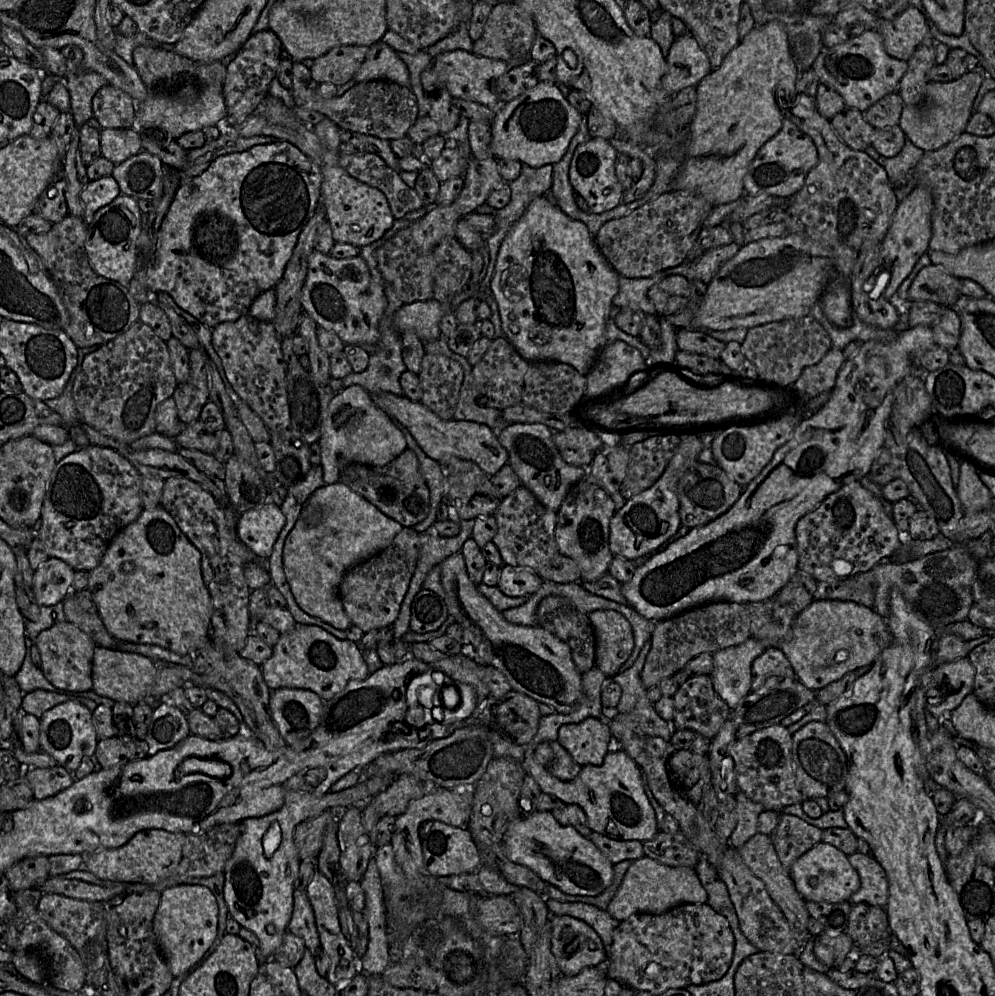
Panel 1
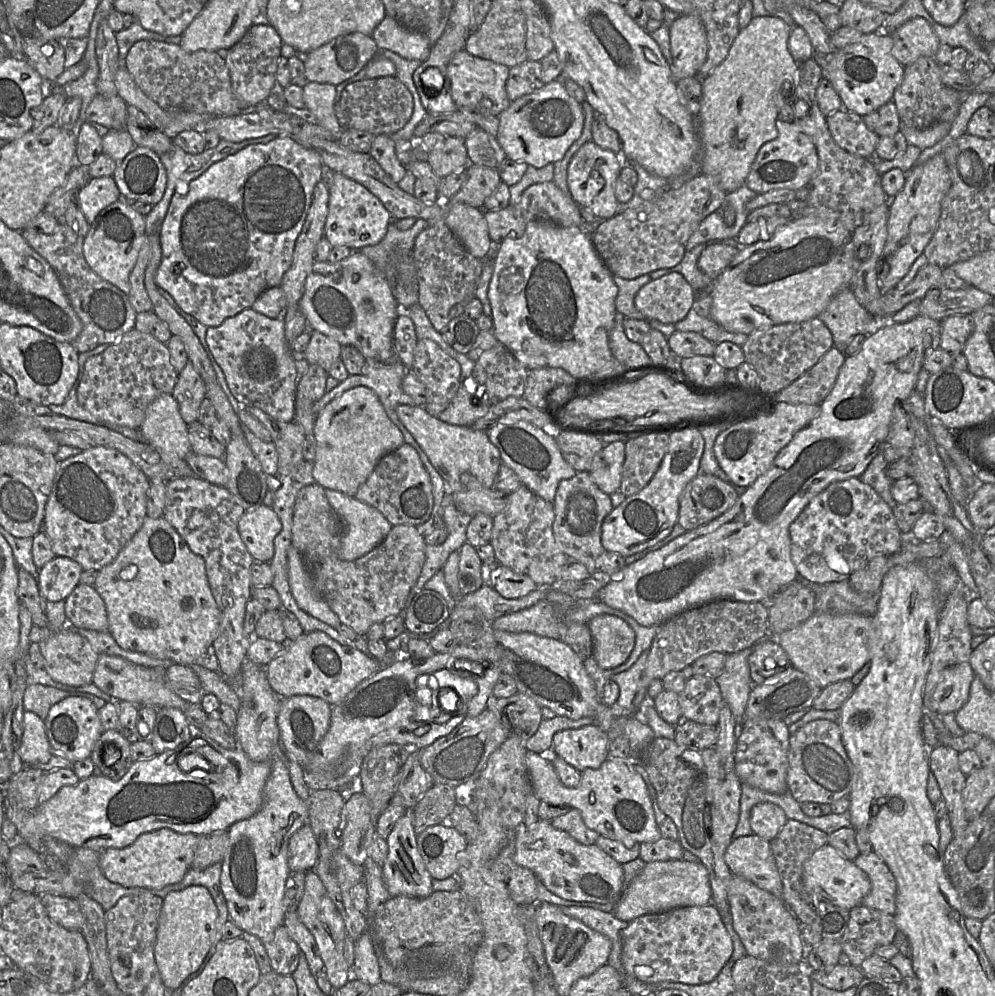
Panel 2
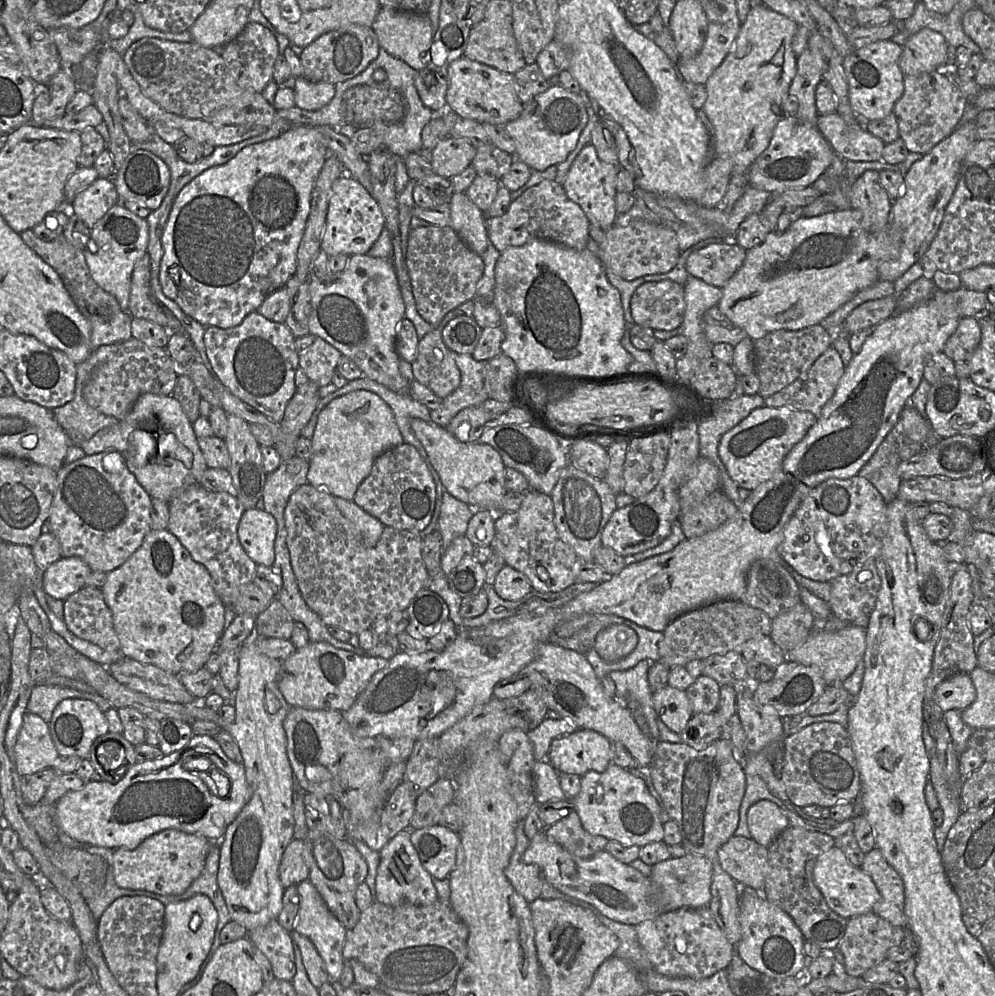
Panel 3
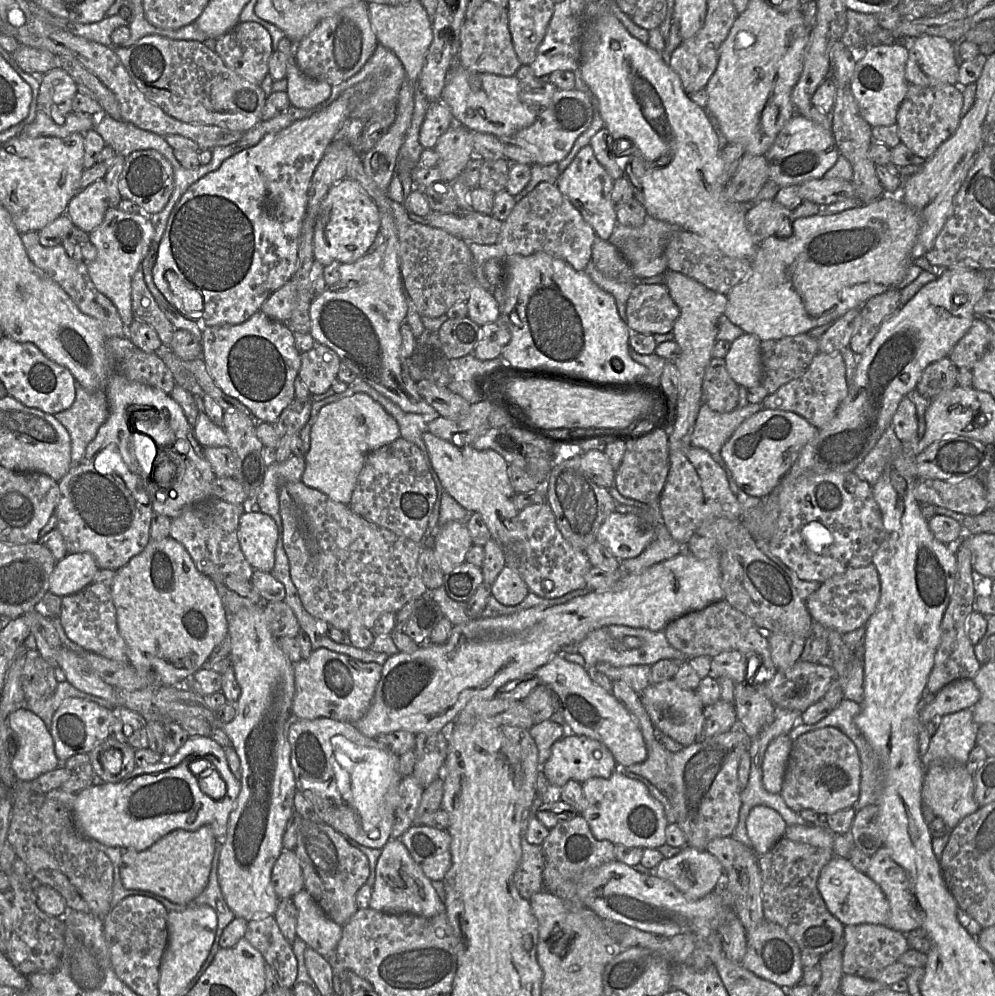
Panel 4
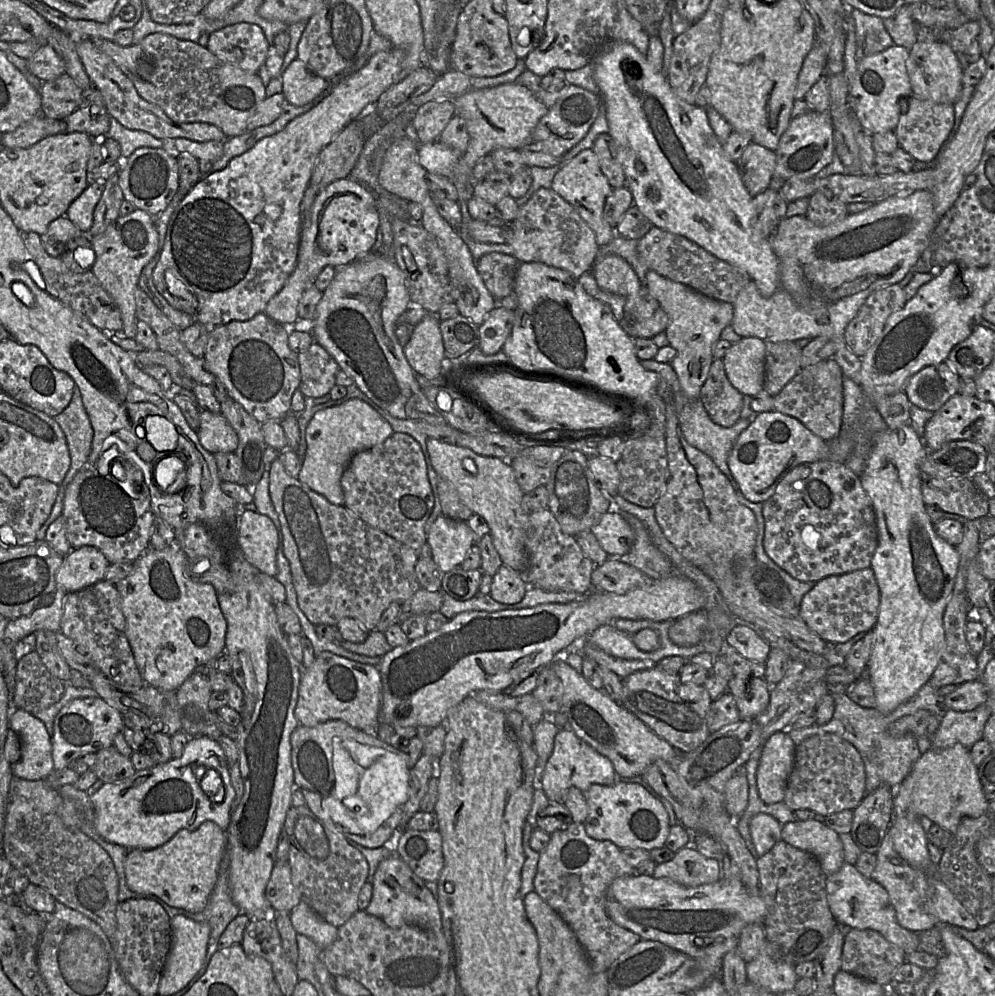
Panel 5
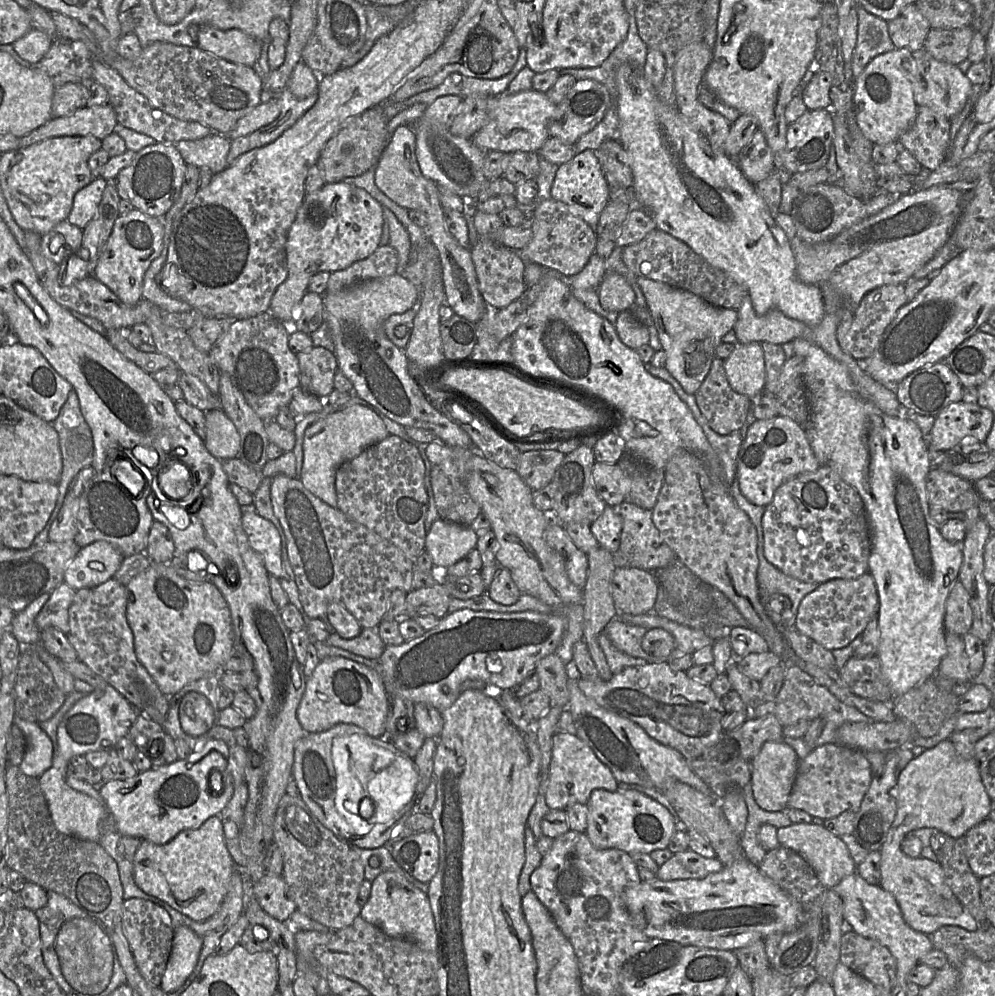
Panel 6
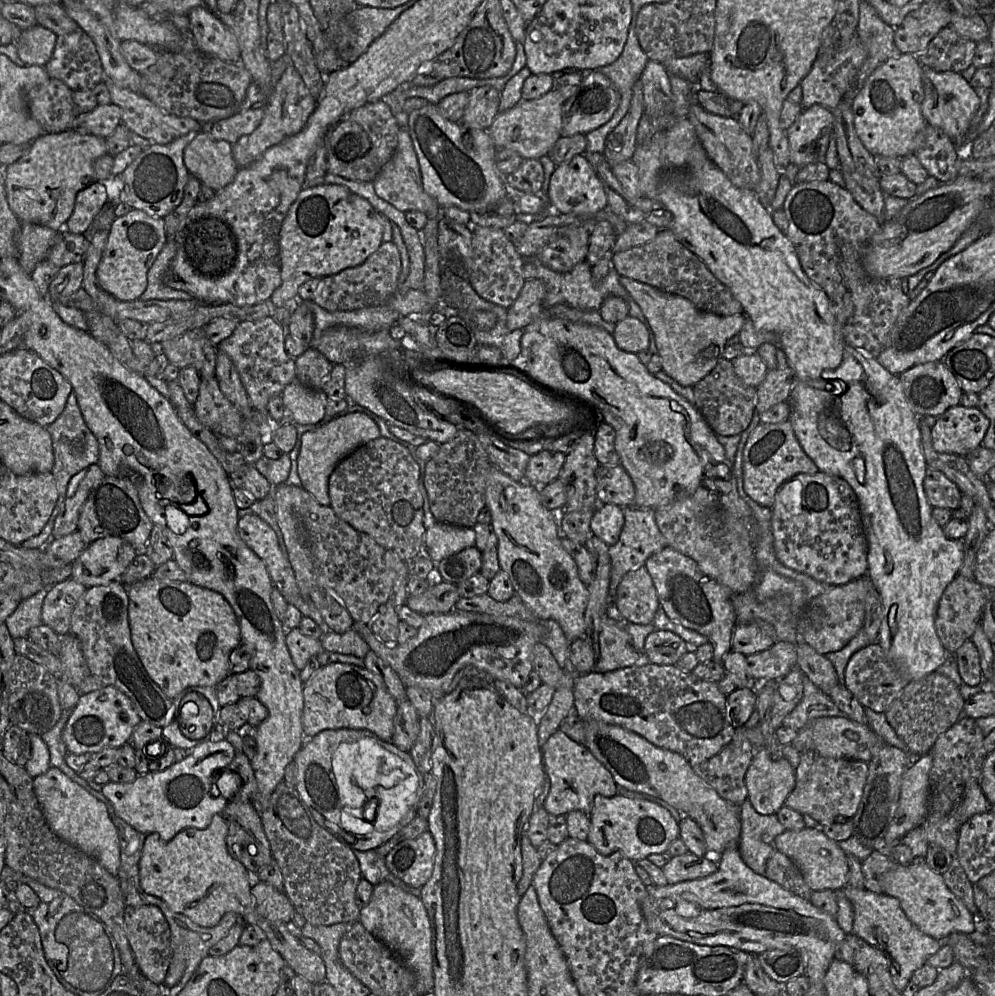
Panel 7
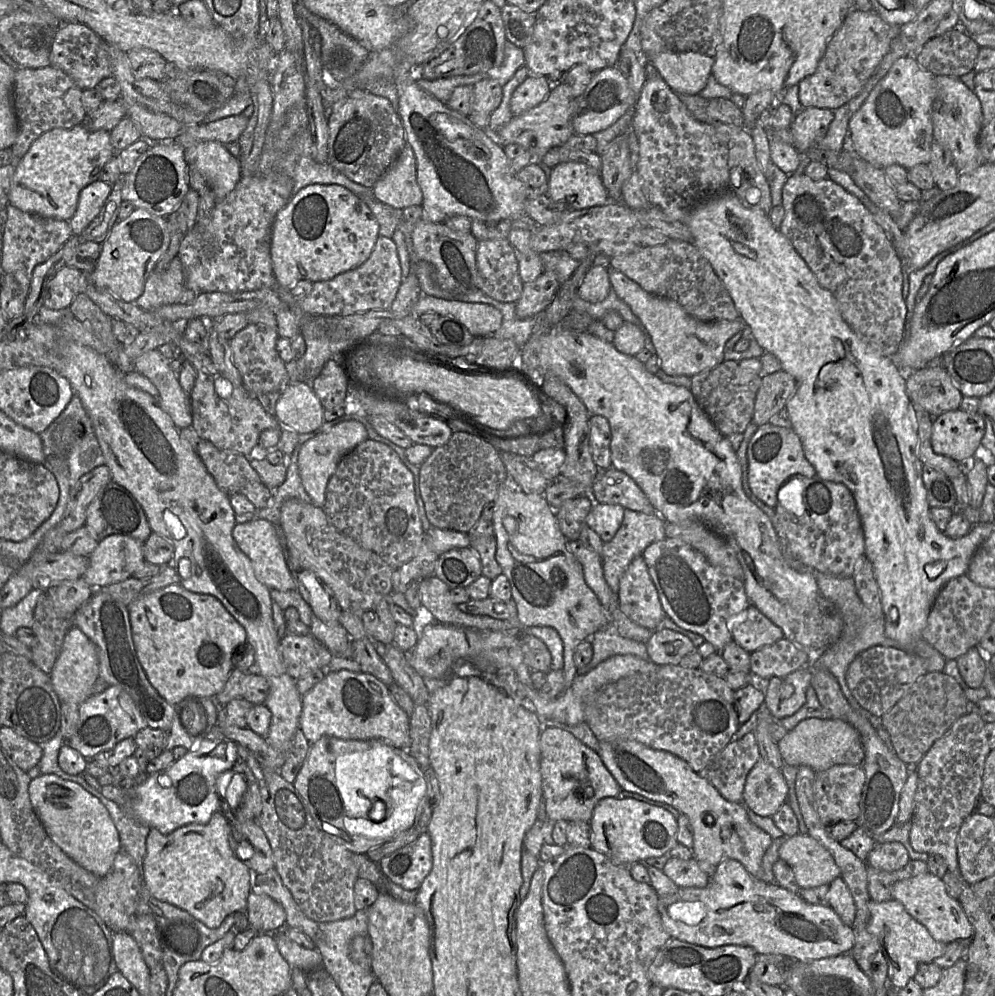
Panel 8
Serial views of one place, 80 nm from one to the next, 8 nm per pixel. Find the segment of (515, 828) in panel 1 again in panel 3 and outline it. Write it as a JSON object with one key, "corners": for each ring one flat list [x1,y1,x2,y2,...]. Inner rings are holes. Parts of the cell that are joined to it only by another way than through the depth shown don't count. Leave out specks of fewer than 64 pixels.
{"corners":[[544,831,529,840,522,861,538,865,546,880,557,890,592,905,598,914,614,921,637,925,659,915,654,909,654,886,649,877,621,863,605,850,589,858,576,857,559,844,549,841]]}

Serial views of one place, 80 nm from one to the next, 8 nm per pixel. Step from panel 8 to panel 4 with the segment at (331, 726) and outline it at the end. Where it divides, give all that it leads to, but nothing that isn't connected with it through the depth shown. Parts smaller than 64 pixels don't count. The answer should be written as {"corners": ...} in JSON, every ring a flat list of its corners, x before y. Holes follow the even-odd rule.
{"corners":[[319,648,307,659,293,665,295,691,292,711,298,719,314,720,331,718,355,723,369,710,377,684,381,678,382,665,365,663,347,655]]}

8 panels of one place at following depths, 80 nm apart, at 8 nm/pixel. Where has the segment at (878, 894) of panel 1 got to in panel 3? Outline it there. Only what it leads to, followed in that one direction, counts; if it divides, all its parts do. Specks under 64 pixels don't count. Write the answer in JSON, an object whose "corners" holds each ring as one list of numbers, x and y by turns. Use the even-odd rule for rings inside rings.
{"corners":[[877,847,865,854,860,868,872,878,880,894,873,912,894,926,907,928,905,889,898,872]]}

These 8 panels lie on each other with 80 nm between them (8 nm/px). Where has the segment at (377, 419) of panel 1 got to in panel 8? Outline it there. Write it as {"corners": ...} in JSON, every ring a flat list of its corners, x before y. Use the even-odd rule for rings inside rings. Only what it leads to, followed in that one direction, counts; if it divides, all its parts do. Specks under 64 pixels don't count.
{"corners":[[356,420,343,421,328,431,318,434,301,445,298,454,298,471,302,485,317,507,325,503,328,481,339,461,361,442,369,439,365,426]]}

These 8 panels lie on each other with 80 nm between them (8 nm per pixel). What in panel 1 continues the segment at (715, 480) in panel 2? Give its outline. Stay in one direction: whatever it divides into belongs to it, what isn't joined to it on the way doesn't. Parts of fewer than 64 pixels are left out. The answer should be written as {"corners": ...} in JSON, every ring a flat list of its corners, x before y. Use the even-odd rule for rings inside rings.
{"corners":[[697,460,685,471,678,482,677,495,681,524,690,529,708,524,727,512,743,494,743,489,718,465]]}

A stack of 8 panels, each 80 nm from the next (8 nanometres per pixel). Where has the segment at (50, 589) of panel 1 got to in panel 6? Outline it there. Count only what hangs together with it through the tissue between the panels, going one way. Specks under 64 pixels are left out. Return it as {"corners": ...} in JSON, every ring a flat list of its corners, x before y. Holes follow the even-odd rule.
{"corners":[[96,541,80,548,68,564,63,580,74,590,96,587,113,577,124,557,108,542]]}

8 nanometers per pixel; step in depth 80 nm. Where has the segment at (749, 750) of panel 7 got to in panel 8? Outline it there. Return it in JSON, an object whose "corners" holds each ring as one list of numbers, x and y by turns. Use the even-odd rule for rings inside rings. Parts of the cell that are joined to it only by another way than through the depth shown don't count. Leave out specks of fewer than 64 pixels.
{"corners":[[750,732,741,739,731,740,698,774,701,774,729,802,742,803,746,777,760,758,756,738,754,733]]}

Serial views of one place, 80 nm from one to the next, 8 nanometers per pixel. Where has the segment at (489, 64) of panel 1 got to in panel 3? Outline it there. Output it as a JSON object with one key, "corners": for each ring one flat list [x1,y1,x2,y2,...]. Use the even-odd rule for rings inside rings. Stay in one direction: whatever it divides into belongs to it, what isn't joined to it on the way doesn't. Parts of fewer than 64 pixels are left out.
{"corners":[[465,56,454,60,448,67,446,102,450,111,480,124,505,125,518,118,523,110,514,74,502,72]]}

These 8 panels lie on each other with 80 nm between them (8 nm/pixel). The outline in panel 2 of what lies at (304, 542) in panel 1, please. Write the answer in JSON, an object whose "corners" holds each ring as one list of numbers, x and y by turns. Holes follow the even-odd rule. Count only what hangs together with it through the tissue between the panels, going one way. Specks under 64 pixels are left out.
{"corners":[[325,489,326,498,343,525,338,557,344,561,356,560,374,548,385,539,393,525,375,507,357,500,342,492],[292,545,287,552,287,561,288,581,298,607,333,628,342,625,338,616,316,590,303,556]]}

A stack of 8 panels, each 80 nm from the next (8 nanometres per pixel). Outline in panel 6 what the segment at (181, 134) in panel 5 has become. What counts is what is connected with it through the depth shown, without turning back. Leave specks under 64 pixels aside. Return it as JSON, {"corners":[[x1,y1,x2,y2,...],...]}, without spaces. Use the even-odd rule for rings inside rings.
{"corners":[[97,58,92,60,92,82,99,83,106,89,109,95,108,104,114,109,118,123,126,128,150,136,157,143,175,145,182,140,204,138,213,132,209,126,200,122,180,120,153,107,147,98,128,85,116,70,105,65]]}

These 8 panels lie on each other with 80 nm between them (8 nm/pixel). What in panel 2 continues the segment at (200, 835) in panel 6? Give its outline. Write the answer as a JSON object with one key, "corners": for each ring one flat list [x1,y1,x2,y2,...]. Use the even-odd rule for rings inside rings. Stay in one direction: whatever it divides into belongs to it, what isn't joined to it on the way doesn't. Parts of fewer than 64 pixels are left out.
{"corners":[[168,828,146,832,128,847,102,850,99,866,108,880,121,886,161,889,180,882,191,869,199,837]]}

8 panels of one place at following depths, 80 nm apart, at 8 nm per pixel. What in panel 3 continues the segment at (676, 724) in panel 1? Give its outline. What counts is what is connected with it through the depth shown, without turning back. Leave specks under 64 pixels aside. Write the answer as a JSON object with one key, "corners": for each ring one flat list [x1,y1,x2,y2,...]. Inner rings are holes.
{"corners":[[701,675,685,690,693,714,712,713,719,709,720,685,711,677]]}

